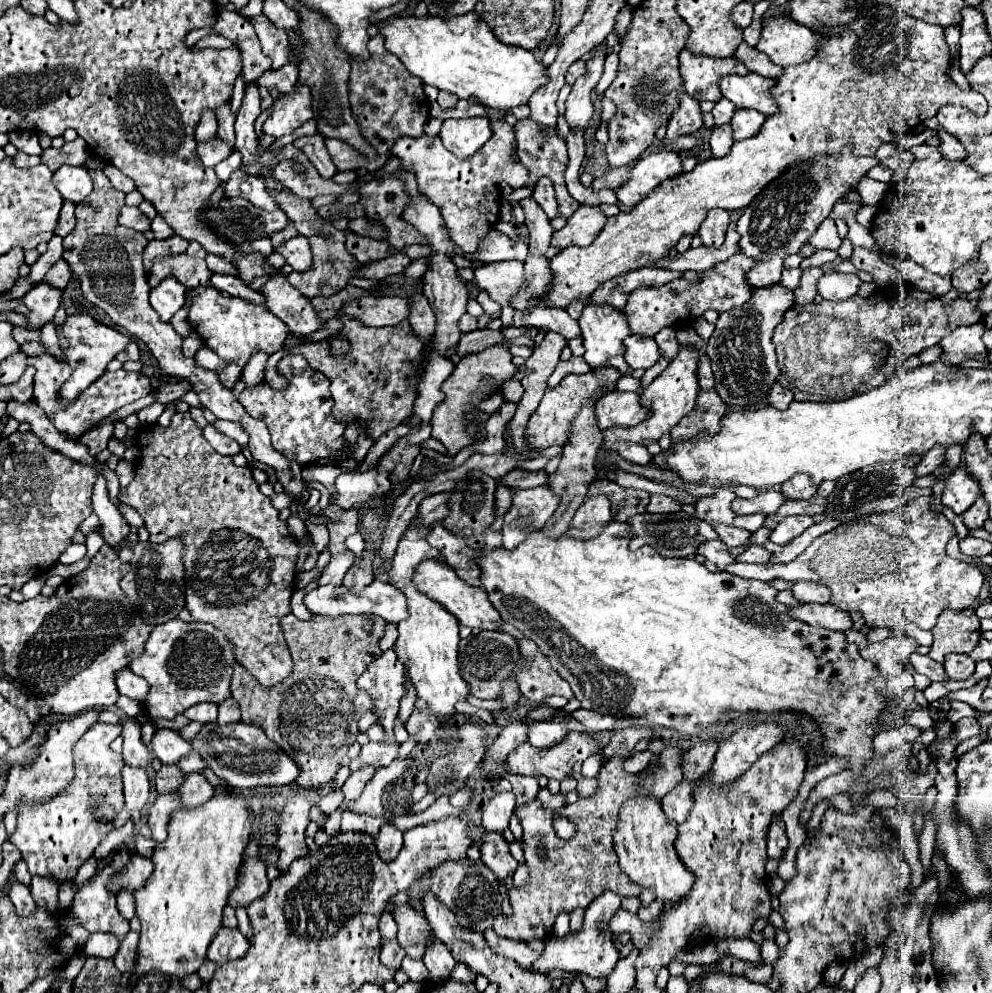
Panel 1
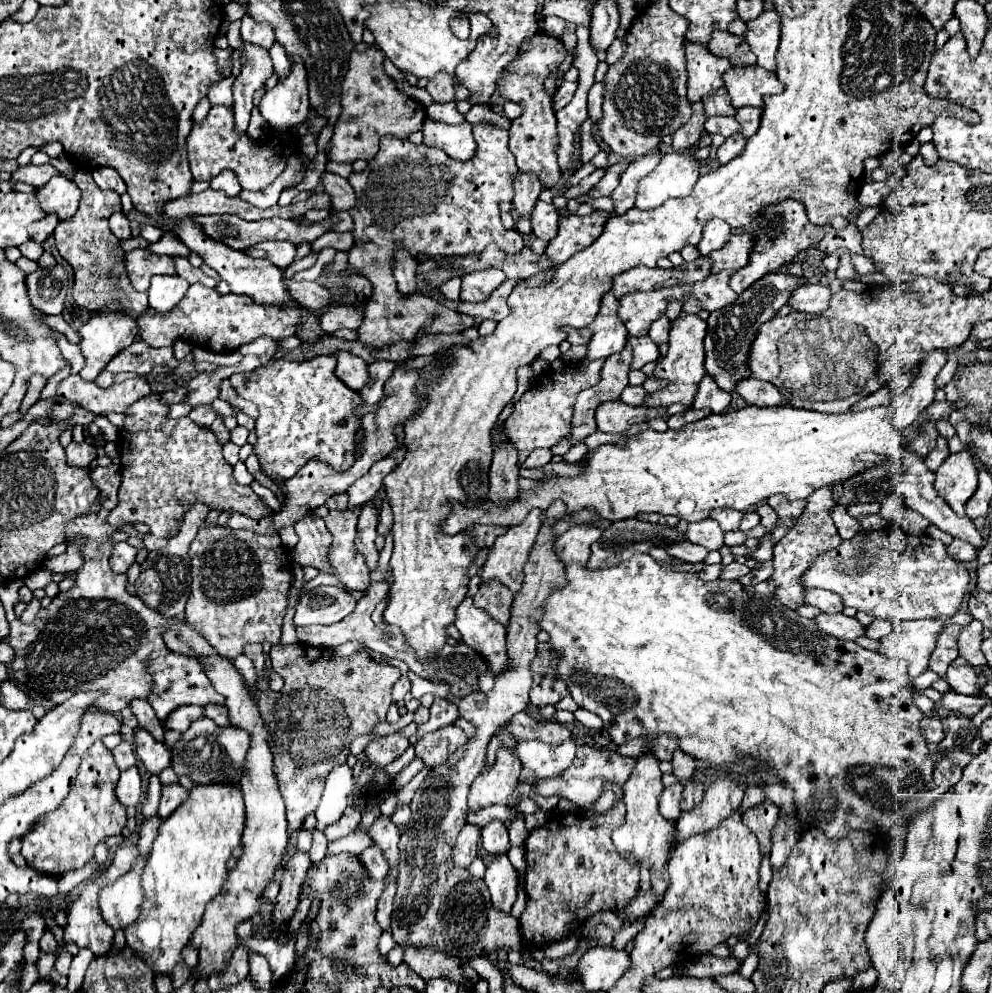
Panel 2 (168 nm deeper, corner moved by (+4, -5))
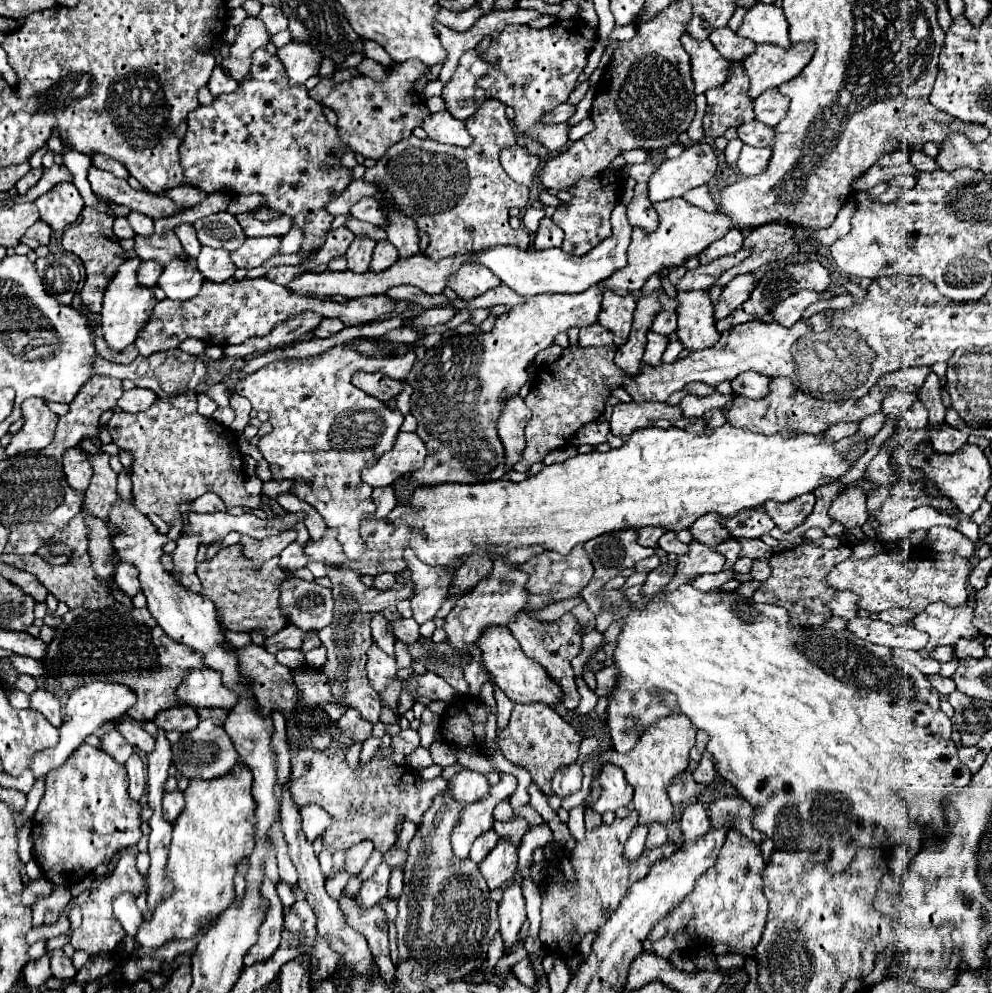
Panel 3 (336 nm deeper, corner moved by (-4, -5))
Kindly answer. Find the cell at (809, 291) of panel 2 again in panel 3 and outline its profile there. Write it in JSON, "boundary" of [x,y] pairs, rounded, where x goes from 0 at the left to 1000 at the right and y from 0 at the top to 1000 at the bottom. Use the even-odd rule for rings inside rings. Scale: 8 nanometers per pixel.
{"boundary":[[[806,292],[806,294],[802,294],[802,296],[794,298],[792,302],[780,306],[778,312],[776,312],[776,318],[780,320],[782,326],[796,330],[798,326],[802,326],[802,324],[806,322],[808,314],[810,314],[819,304],[823,304],[825,300],[827,300],[825,294]]]}

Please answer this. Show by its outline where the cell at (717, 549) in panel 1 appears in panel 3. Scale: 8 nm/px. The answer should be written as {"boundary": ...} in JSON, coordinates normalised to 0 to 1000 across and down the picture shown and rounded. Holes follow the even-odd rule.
{"boundary":[[[679,536],[667,538],[667,542],[665,542],[665,552],[667,552],[669,556],[679,556],[679,558],[683,558],[683,560],[688,560],[688,558],[694,556],[694,550],[688,548],[688,546],[681,542]]]}

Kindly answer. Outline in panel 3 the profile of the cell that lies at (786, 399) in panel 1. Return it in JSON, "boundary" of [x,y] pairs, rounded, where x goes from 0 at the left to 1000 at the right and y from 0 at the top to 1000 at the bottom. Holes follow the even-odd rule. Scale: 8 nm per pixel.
{"boundary":[[[752,375],[738,383],[740,397],[748,397],[752,401],[770,401],[774,397],[776,381],[768,379],[764,375]]]}

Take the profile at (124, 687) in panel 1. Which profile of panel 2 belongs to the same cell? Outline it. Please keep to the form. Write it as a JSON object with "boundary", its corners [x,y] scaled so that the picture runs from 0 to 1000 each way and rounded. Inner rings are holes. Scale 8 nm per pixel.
{"boundary":[[[135,703],[135,707],[131,707],[131,715],[135,717],[135,721],[139,723],[139,729],[141,729],[145,735],[153,737],[155,743],[165,745],[165,741],[163,741],[163,739],[165,739],[165,731],[163,731],[163,727],[157,723],[155,713],[151,711],[149,705],[145,705],[145,703]]]}

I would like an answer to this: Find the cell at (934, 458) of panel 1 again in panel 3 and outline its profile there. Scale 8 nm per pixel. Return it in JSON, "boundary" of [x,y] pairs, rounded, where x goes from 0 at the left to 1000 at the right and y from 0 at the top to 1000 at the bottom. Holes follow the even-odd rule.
{"boundary":[[[954,425],[948,427],[946,433],[940,433],[940,449],[948,457],[960,457],[976,445],[976,437],[956,429]]]}

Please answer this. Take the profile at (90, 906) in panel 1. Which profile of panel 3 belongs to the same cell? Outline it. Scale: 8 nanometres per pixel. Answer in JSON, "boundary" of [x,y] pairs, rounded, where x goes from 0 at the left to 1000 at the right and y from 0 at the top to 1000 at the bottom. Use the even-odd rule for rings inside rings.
{"boundary":[[[123,858],[117,874],[127,874],[127,884],[125,880],[109,880],[101,890],[99,894],[95,896],[95,900],[89,904],[87,910],[83,910],[83,931],[73,937],[73,947],[71,951],[77,955],[77,957],[87,957],[89,961],[101,961],[101,959],[113,959],[121,949],[123,945],[127,943],[123,931],[115,924],[115,918],[113,918],[113,906],[123,900],[123,898],[133,898],[137,902],[141,902],[145,896],[147,896],[147,886],[141,882],[139,874],[137,874],[137,862],[131,860],[131,858]]]}

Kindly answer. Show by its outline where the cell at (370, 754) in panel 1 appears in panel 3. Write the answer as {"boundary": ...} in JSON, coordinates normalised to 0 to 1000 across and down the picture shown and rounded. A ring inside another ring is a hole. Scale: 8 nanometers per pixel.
{"boundary":[[[415,733],[405,735],[403,739],[395,741],[395,753],[397,753],[397,757],[405,757],[405,759],[411,761],[421,751],[423,751],[423,739],[419,735],[415,735]]]}

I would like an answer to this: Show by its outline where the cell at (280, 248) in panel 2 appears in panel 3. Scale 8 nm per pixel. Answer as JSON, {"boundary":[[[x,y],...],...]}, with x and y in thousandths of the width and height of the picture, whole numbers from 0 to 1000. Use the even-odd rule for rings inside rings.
{"boundary":[[[266,238],[266,240],[248,240],[248,244],[232,254],[238,270],[258,270],[264,268],[270,260],[274,260],[278,256],[282,248],[282,240],[278,238]]]}

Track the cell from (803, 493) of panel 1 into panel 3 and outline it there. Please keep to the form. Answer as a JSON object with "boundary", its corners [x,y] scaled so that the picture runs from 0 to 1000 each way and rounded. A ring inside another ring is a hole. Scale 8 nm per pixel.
{"boundary":[[[810,497],[808,502],[802,502],[802,504],[790,506],[790,508],[772,506],[772,508],[768,508],[768,514],[780,524],[780,528],[786,534],[796,536],[796,534],[800,534],[802,530],[806,530],[813,524],[813,520],[821,512],[821,504],[823,504],[821,497]]]}

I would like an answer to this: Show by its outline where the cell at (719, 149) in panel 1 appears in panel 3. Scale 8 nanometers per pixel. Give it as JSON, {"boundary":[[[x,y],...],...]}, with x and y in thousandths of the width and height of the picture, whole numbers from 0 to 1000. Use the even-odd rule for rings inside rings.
{"boundary":[[[750,147],[748,149],[748,155],[744,159],[744,171],[750,177],[768,175],[768,171],[772,171],[772,167],[776,163],[776,155],[778,155],[778,149],[758,149],[758,147]]]}

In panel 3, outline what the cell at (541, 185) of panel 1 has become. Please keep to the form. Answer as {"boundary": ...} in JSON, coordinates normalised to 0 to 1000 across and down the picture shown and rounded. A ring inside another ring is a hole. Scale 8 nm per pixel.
{"boundary":[[[548,220],[544,224],[544,230],[542,230],[540,238],[538,238],[538,250],[540,252],[563,250],[563,248],[567,248],[567,242],[569,242],[567,230],[563,230],[554,220]]]}

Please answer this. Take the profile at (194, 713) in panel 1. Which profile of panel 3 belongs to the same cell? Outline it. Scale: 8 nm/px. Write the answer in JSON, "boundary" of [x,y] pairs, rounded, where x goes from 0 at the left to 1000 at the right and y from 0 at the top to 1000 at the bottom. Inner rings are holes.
{"boundary":[[[175,711],[175,713],[169,713],[169,715],[163,715],[157,719],[155,723],[155,729],[163,735],[177,735],[177,737],[192,737],[200,731],[200,719],[198,719],[198,713],[185,713],[185,711]]]}

